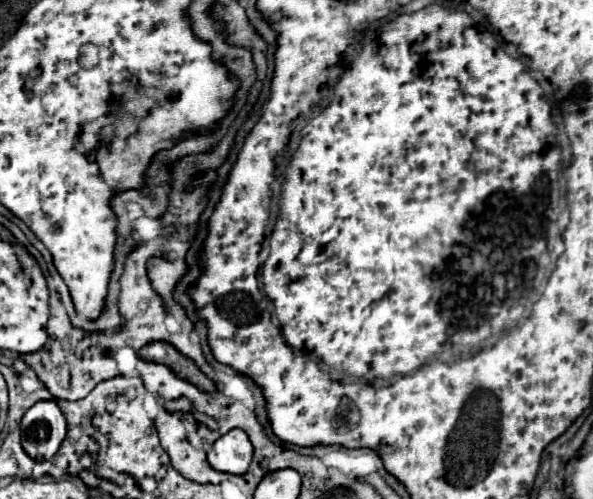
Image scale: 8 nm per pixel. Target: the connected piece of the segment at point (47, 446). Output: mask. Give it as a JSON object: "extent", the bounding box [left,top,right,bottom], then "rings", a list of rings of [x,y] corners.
{"extent":[20,400,66,460],"rings":[[[42,400],[24,414],[20,428],[26,454],[34,460],[50,460],[66,436],[66,418],[54,400]]]}

